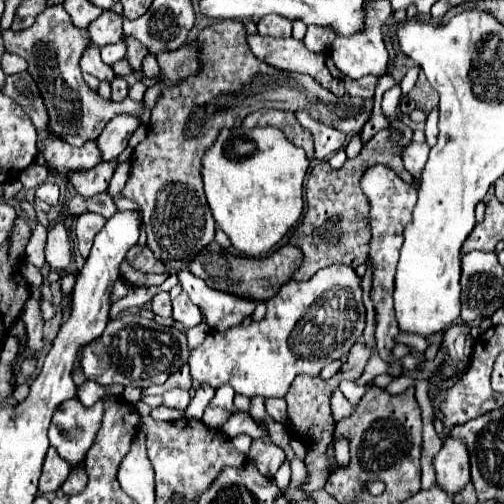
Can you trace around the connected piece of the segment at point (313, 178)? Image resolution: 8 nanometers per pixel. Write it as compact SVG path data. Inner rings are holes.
M390 121L388 129L382 129L376 133L360 151L358 157L348 159L340 169L332 169L326 161L320 161L306 183L306 213L302 223L296 225L296 229L290 235L290 245L300 247L304 253L304 259L292 279L296 281L308 281L318 269L342 263L352 269L368 261L368 249L370 249L370 225L368 225L368 213L370 213L370 203L366 195L360 189L360 179L366 169L372 165L386 165L402 181L412 181L414 177L408 175L400 161L400 149L404 147L406 141L412 139L412 129L406 127L400 121ZM392 131L398 131L402 135L402 141L392 139Z

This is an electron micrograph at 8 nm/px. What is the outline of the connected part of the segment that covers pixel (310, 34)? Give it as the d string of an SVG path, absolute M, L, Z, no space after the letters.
M308 27L306 37L304 37L304 45L312 53L328 53L328 49L330 49L330 45L332 45L334 39L336 39L336 35L330 29Z

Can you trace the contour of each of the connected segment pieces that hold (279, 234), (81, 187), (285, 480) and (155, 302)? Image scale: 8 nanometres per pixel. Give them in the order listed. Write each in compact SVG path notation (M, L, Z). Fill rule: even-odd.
M232 127L232 129L220 129L218 139L212 143L212 147L206 149L202 157L202 181L204 181L204 195L208 199L210 211L214 215L214 221L218 227L230 237L232 245L248 255L248 257L260 257L268 253L298 221L304 201L302 201L302 183L304 175L308 171L308 157L304 149L290 143L284 133L276 127L254 127L244 129Z
M116 161L112 163L98 163L92 169L86 171L74 171L68 175L68 183L82 195L82 197L92 197L96 193L102 193L108 189L110 179L114 175Z
M286 459L285 463L278 469L278 473L274 475L274 481L278 483L280 489L284 489L288 483L290 483L290 464Z
M158 293L152 299L152 311L160 317L170 317L172 313L172 305L170 305L170 295L168 293Z

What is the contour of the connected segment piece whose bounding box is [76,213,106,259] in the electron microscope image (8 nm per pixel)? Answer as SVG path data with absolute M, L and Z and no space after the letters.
M82 213L76 219L76 237L78 237L78 251L86 259L94 241L94 235L104 227L106 219L96 213Z

